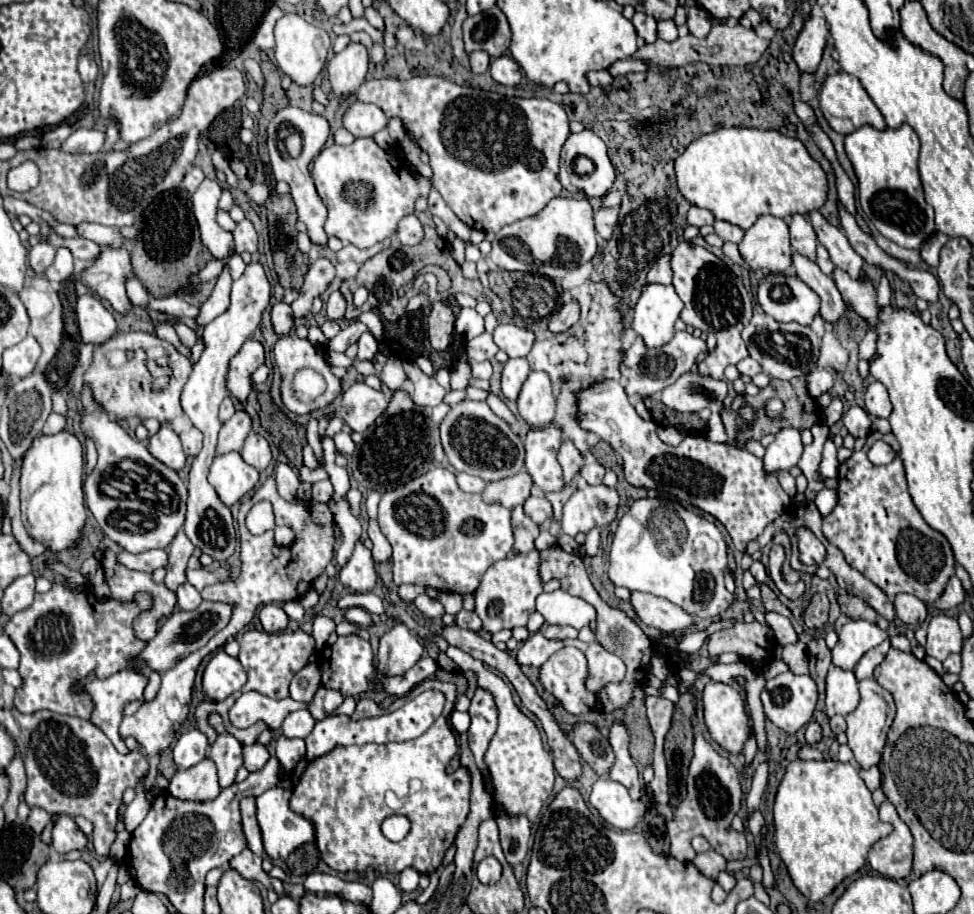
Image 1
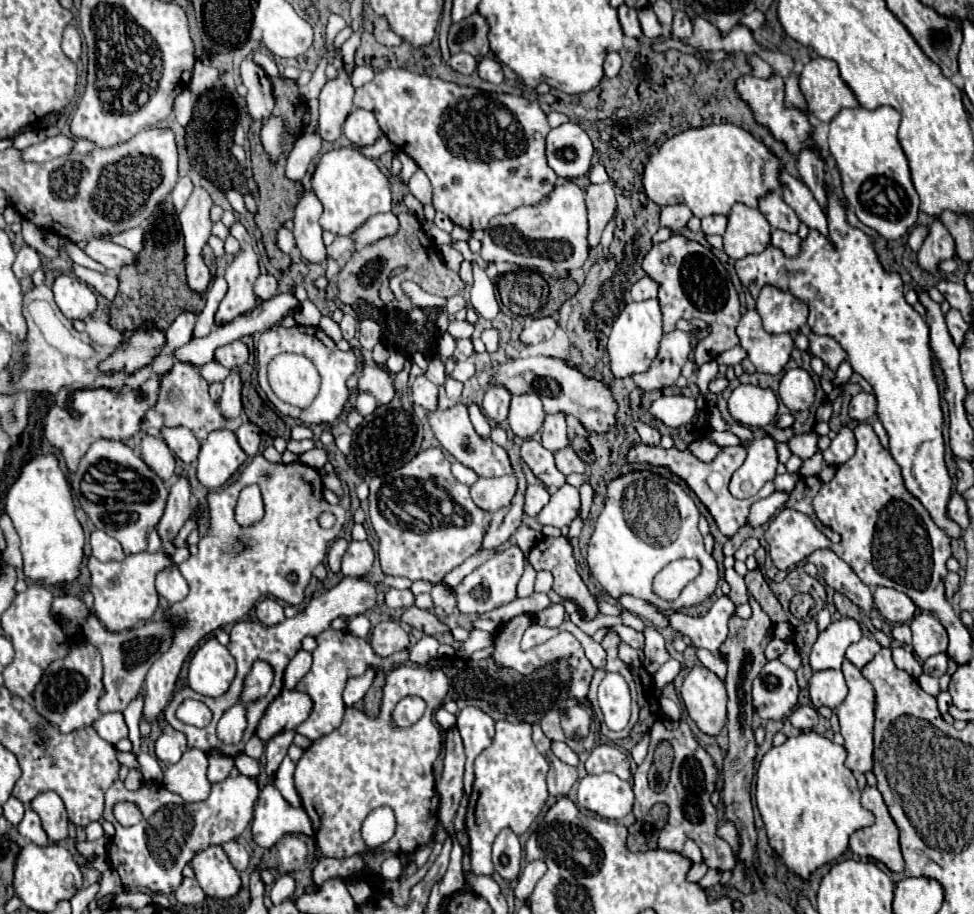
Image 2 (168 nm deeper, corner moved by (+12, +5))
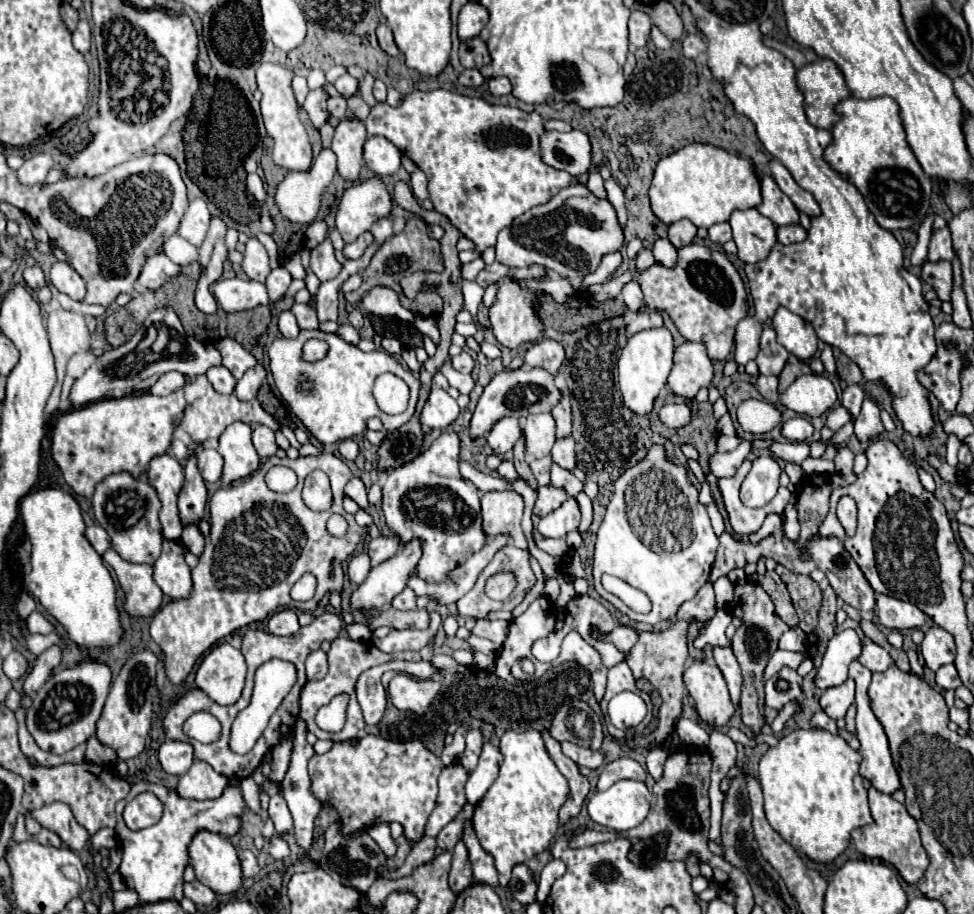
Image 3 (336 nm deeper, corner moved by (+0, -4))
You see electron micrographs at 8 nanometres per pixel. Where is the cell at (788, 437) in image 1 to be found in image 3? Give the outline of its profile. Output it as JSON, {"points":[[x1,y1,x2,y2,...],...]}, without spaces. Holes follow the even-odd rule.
{"points":[[760,455,740,487,740,499,746,507,764,507,778,491,780,465,772,455]]}

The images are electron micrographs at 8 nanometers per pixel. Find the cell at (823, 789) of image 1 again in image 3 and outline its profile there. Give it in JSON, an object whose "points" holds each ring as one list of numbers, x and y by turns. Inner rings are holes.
{"points":[[796,729,790,735,782,737,776,747,770,747,760,761,760,785,764,793,764,811,770,825,788,841,798,853,806,855,816,863,830,863,842,855,852,837,850,833,858,827,870,825,872,815,868,809,868,795,858,775,858,765,862,755,840,737,822,729]]}

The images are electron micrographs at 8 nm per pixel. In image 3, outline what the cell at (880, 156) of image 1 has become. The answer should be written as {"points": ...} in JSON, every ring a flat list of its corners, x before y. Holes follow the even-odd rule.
{"points":[[850,97,838,103,836,111,842,117,832,127,834,141,826,149,824,159,856,185,880,227,886,231,918,227,930,209,932,183,906,143,898,103,890,97,868,101]]}

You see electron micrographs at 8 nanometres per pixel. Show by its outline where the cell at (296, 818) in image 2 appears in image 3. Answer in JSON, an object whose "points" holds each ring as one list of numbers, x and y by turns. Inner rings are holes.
{"points":[[274,835,270,839,270,855,274,859,286,859,290,855,290,847,288,847,288,843,280,835]]}

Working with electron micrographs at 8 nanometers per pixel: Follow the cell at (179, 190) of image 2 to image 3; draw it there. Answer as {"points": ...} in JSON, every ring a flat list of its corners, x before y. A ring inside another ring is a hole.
{"points":[[194,199,190,201,182,221,180,221,180,229,178,233,190,241,192,245,200,245,204,241,204,235,206,235,206,229,208,229,208,219,210,219,210,211,206,207,206,201,204,199]]}

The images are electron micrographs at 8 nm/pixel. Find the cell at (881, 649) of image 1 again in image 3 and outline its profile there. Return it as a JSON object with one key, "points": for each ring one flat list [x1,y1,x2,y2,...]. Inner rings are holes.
{"points":[[864,639,864,649,862,649,862,655,858,657,858,661,864,667,868,667,872,673,886,671,892,665,892,657,888,655,888,651,884,651,880,645,872,643,870,639]]}

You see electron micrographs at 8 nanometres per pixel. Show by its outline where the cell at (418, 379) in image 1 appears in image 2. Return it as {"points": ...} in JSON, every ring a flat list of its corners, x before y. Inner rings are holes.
{"points":[[418,376,412,382,412,402,424,410,436,410,438,406,438,386,426,376]]}

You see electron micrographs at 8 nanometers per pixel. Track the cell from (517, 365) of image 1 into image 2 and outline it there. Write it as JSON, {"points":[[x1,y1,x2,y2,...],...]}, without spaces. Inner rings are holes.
{"points":[[490,386,482,400,482,412,492,424,502,424,508,418,508,406,510,406,510,394,504,388]]}

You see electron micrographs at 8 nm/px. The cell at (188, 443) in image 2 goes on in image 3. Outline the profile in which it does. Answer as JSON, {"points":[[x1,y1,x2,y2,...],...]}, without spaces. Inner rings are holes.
{"points":[[202,449,196,453,196,461,198,461,198,469,202,473,202,477,210,483,218,481,222,475,222,459,220,453,216,449]]}

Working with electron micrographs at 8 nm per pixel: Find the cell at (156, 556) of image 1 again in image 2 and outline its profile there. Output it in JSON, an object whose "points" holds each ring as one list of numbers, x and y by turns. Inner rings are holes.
{"points":[[94,530,90,534,90,546,92,546,92,556,98,558,100,562,124,558,122,546,116,542,116,538,104,534,104,530]]}

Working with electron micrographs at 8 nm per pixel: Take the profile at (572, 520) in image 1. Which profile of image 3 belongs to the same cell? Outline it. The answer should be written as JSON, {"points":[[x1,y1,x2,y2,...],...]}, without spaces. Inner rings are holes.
{"points":[[568,497,552,515,546,515,538,523,538,533,544,537,566,537,566,533,578,529,580,525,580,507,574,497]]}

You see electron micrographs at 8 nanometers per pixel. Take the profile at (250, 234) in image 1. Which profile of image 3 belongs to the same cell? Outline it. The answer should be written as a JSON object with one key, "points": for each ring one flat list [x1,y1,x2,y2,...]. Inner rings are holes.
{"points":[[250,237,246,243,246,251,244,251,244,263,242,263,244,273,252,279,252,281,264,281,270,273,270,259,268,253,264,249,264,245,256,239]]}

